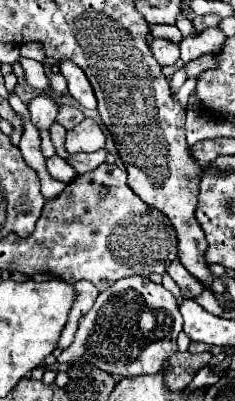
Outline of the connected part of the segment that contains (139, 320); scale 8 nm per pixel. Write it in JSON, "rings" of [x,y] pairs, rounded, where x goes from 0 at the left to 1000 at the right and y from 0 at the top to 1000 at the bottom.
{"rings":[[[613,688],[519,693],[426,728],[383,778],[340,793],[315,853],[247,888],[247,903],[357,898],[485,938],[672,933],[698,903],[749,878],[749,843],[766,828],[774,783],[732,728]]]}

